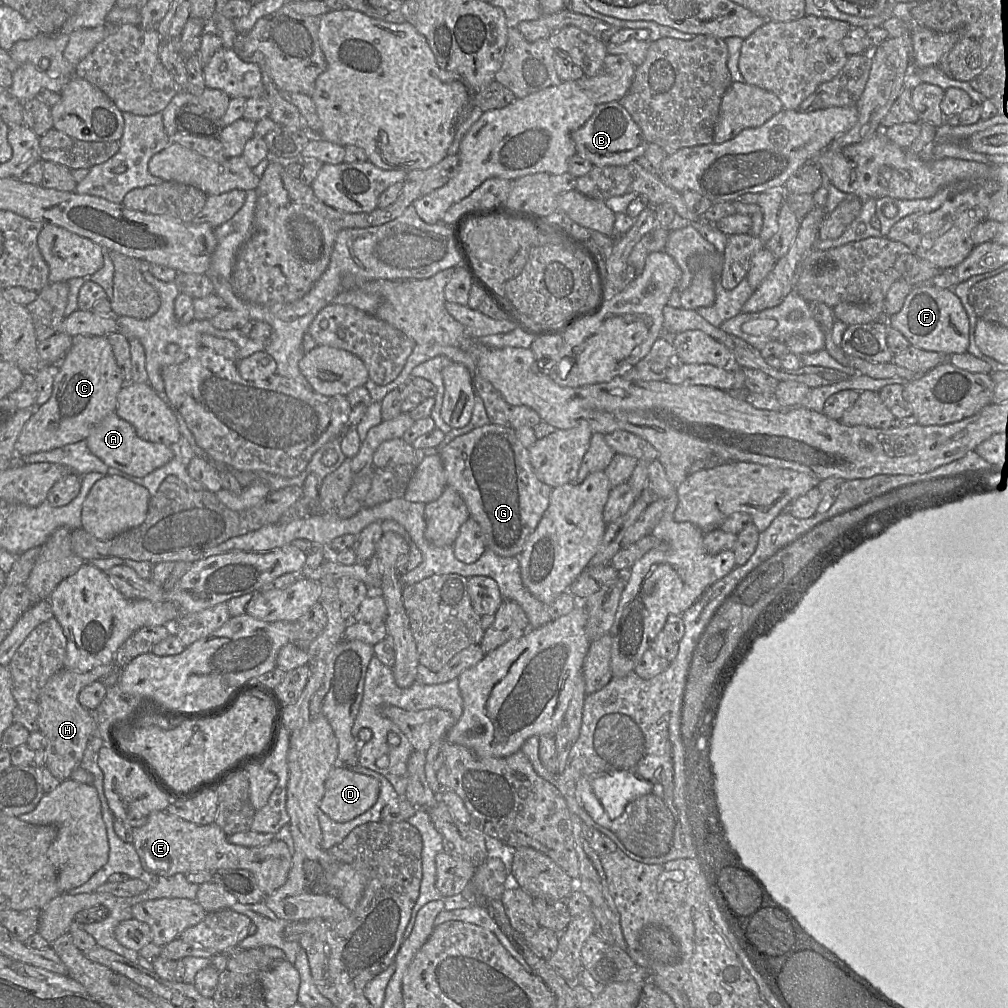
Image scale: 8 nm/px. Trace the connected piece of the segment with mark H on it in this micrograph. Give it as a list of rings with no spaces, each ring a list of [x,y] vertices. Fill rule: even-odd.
[[[114,662],[84,673],[63,668],[55,673],[42,689],[38,697],[37,720],[39,731],[46,739],[45,766],[57,779],[63,781],[70,778],[72,771],[80,766],[88,741],[96,734],[94,713],[79,703],[80,691],[95,681],[103,681],[115,671],[118,671],[118,667]]]

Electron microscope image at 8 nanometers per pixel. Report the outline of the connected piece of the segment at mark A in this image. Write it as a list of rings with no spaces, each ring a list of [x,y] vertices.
[[[116,412],[108,414],[96,425],[85,441],[89,450],[109,467],[136,477],[145,477],[174,459],[174,453],[170,446],[142,439],[138,436],[135,428],[119,417]]]

